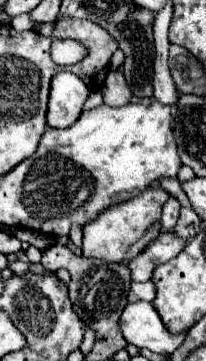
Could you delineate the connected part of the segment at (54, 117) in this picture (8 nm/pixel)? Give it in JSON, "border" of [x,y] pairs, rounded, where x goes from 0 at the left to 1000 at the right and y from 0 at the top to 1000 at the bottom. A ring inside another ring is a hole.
{"border":[[[286,197],[248,219],[228,346],[286,357],[354,346],[383,330],[422,269],[432,269],[432,241],[364,202]]]}

